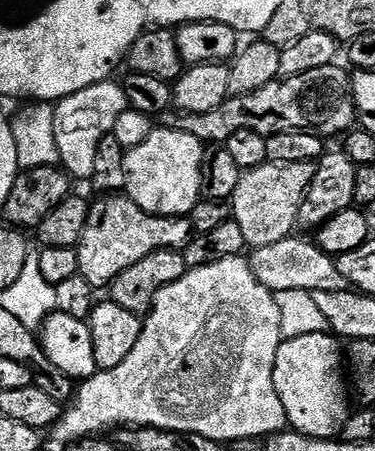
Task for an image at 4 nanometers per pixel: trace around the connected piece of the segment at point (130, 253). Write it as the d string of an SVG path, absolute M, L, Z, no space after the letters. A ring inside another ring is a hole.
M101 195L98 197L101 198L90 204L87 227L83 227L83 239L79 239L79 243L75 247L79 255L79 273L83 275L83 279L87 279L87 283L93 285L94 290L104 290L116 277L123 275L123 271L127 271L127 267L139 263L139 259L147 259L147 255L151 255L155 251L160 249L184 250L195 235L193 224L190 223L188 216L151 215L147 211L143 211L143 207L139 207L127 195Z

